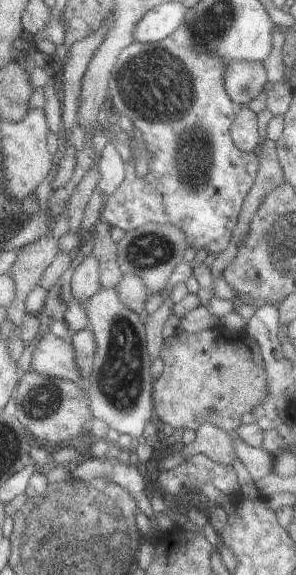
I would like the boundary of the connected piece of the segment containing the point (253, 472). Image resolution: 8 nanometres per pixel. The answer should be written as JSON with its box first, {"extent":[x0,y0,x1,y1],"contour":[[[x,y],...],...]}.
{"extent":[231,435,273,480],"contour":[[[231,435],[231,439],[236,459],[245,466],[252,480],[273,473],[273,455],[263,451],[260,447],[252,448],[245,445],[235,435]]]}

